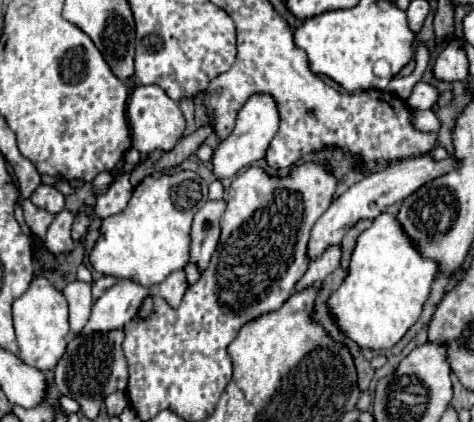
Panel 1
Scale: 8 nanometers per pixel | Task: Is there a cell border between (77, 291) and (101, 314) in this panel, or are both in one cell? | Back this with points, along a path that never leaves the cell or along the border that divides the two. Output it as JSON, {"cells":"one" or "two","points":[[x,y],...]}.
{"cells":"two","points":[[79,335],[79,332],[81,332],[81,330],[85,327],[85,324],[87,324],[87,322],[89,321],[94,300]]}

